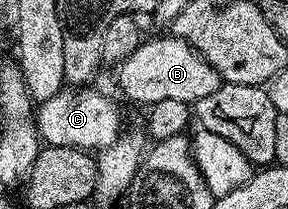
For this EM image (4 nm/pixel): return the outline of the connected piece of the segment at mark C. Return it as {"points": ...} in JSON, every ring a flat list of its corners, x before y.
{"points":[[64,89,38,106,36,129,48,146,100,151,116,142,122,130,121,115,111,100,91,90]]}

